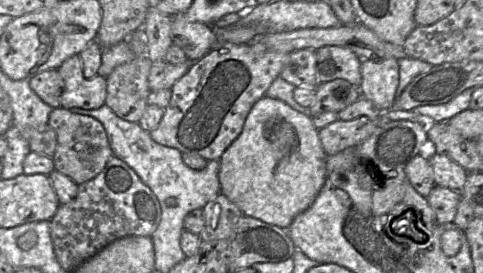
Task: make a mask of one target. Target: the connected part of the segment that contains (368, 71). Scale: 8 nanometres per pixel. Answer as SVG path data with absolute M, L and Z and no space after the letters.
M395 58L362 60L361 74L362 96L384 112L392 110L399 84L399 60Z

